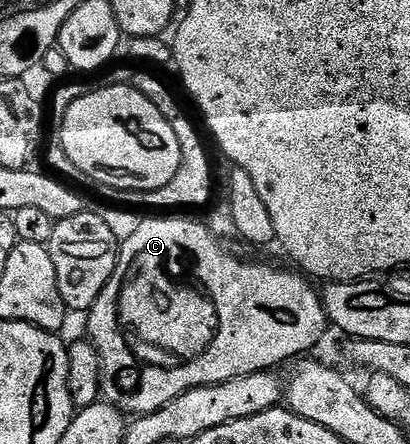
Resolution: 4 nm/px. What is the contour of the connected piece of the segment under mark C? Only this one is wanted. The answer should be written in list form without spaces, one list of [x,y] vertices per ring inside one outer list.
[[[151,215],[148,219],[140,220],[137,231],[129,235],[119,246],[119,258],[117,267],[105,283],[101,295],[97,295],[97,303],[86,314],[87,333],[92,345],[95,346],[99,356],[99,391],[102,400],[106,404],[114,405],[115,408],[123,410],[127,415],[142,415],[152,413],[169,399],[177,399],[185,391],[193,387],[205,387],[206,385],[216,385],[225,383],[229,379],[237,379],[245,375],[254,373],[266,373],[274,370],[275,365],[282,361],[290,362],[292,359],[302,358],[319,340],[323,337],[323,332],[329,329],[329,320],[326,311],[323,309],[323,299],[320,290],[314,289],[312,282],[308,280],[302,272],[294,271],[290,273],[287,269],[278,269],[275,265],[261,265],[257,261],[242,261],[239,257],[234,257],[217,238],[211,234],[211,229],[207,225],[202,225],[199,221],[194,221],[191,215]]]

